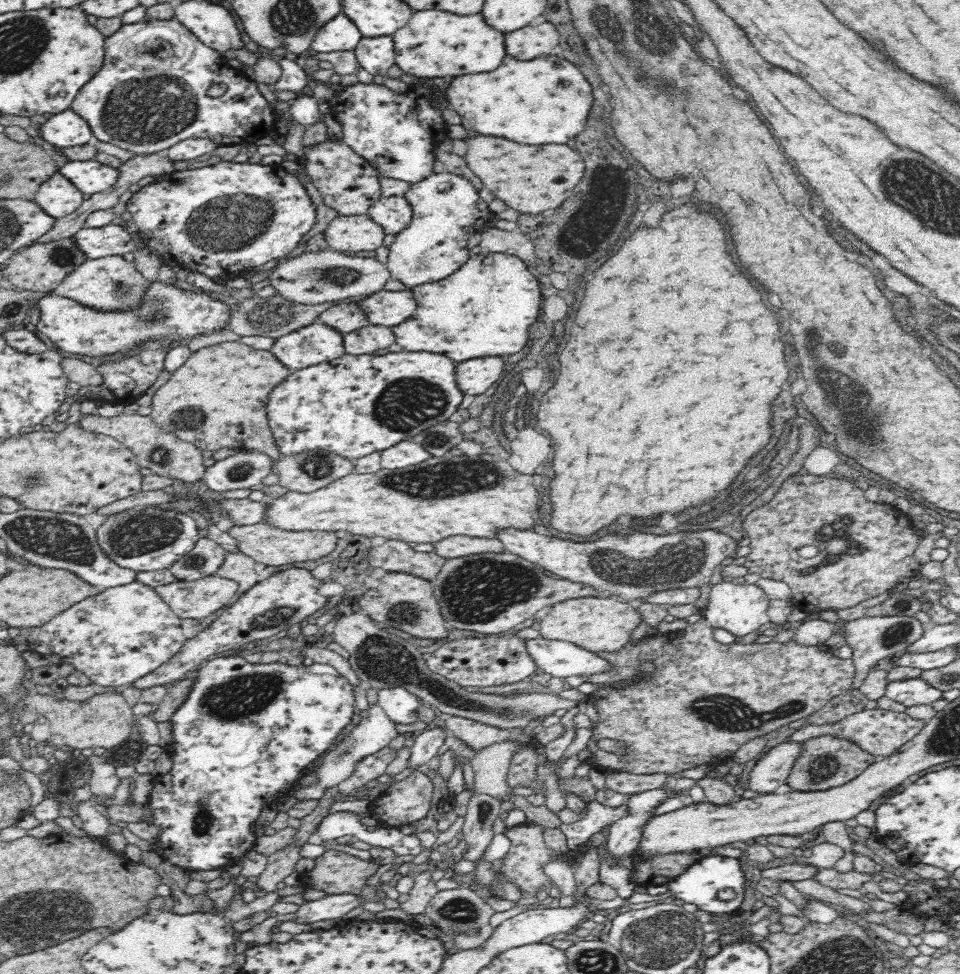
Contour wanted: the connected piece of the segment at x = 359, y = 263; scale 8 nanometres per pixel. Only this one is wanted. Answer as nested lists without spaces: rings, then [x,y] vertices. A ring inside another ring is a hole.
[[[328,248],[315,253],[304,251],[280,262],[271,274],[270,285],[288,300],[302,304],[322,304],[342,298],[370,296],[381,291],[390,279],[388,267],[375,257],[354,256]]]

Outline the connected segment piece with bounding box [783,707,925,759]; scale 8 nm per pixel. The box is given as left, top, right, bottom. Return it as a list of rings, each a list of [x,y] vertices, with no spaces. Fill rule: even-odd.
[[[878,707],[856,712],[856,714],[852,714],[852,716],[846,716],[844,720],[840,720],[840,722],[836,722],[836,724],[800,727],[789,736],[786,735],[783,742],[801,743],[803,740],[830,733],[830,735],[840,735],[846,737],[846,739],[852,739],[854,743],[858,743],[862,749],[868,751],[868,754],[874,756],[875,759],[879,759],[890,756],[898,751],[899,748],[902,748],[906,742],[912,740],[912,738],[922,730],[924,725],[922,721],[916,721],[904,712],[893,712]]]

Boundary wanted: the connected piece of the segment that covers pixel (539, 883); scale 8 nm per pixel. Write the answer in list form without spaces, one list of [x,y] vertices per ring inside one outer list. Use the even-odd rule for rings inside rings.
[[[527,822],[506,827],[503,830],[503,835],[510,841],[510,848],[500,859],[500,870],[498,870],[498,874],[506,880],[506,883],[516,885],[525,897],[536,897],[540,891],[548,892],[555,886],[555,883],[544,873],[546,864],[556,862],[557,859],[560,862],[569,862],[572,872],[575,873],[579,867],[578,862],[582,860],[584,852],[586,852],[586,845],[591,845],[590,840],[588,840],[586,844],[580,845],[577,849],[569,850],[568,853],[558,854],[546,845],[544,832],[546,832],[546,828],[542,827],[542,825]]]

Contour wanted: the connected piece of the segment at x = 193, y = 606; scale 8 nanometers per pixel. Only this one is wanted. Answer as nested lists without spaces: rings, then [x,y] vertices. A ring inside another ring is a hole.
[[[206,576],[199,581],[180,580],[153,588],[182,619],[210,616],[236,598],[238,583],[221,576]]]

